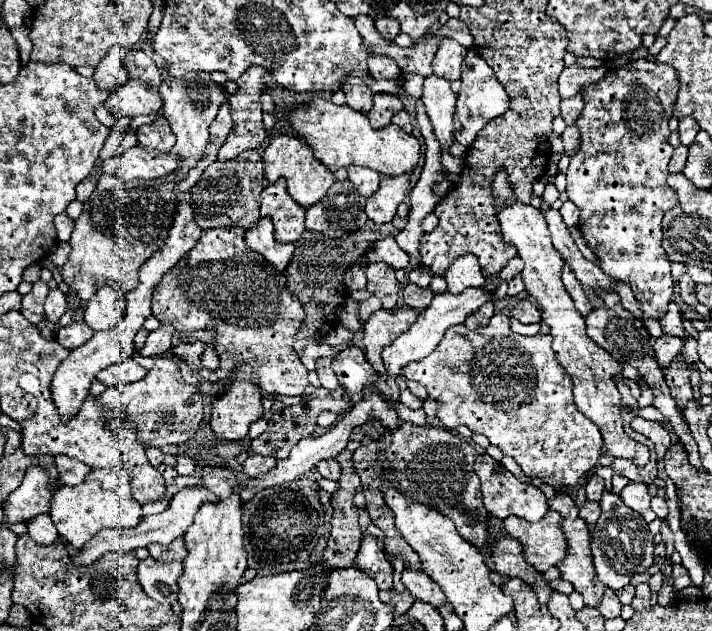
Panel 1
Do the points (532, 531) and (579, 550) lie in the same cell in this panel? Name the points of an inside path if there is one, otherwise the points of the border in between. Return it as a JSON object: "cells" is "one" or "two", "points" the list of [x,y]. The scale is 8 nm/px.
{"cells":"two","points":[[550,509],[560,514],[560,529],[563,530],[567,543],[566,554],[563,560],[556,566]]}

